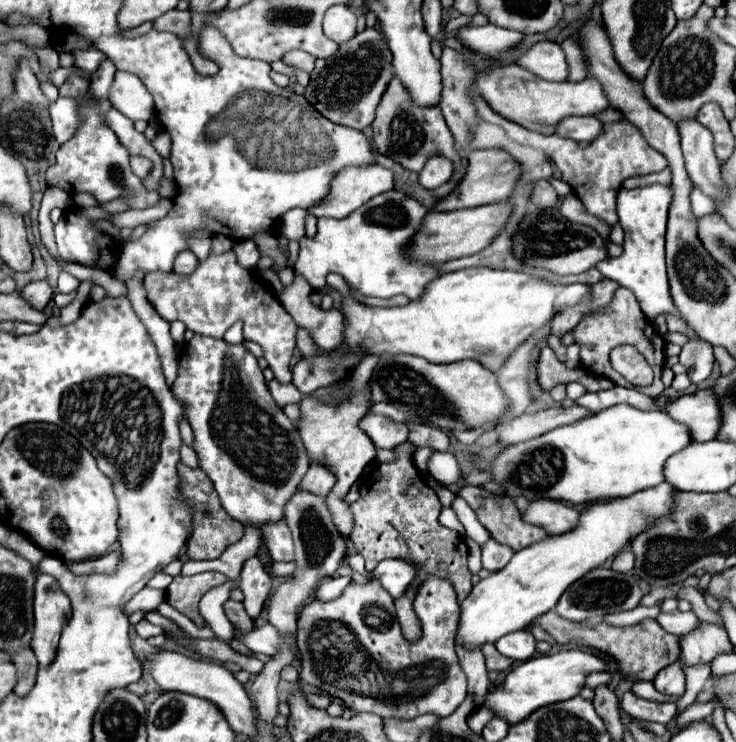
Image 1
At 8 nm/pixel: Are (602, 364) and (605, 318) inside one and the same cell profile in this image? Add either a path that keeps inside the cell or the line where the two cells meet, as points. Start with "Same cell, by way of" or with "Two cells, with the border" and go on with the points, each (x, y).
Same cell, by way of (602, 341)

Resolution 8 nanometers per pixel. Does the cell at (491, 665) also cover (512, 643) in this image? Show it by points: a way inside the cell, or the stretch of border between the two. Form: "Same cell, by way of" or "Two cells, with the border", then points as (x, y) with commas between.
Two cells, with the border (494, 644), (496, 646), (496, 649), (498, 649), (498, 651), (502, 653), (502, 655), (510, 657), (510, 659), (513, 659), (515, 661)

